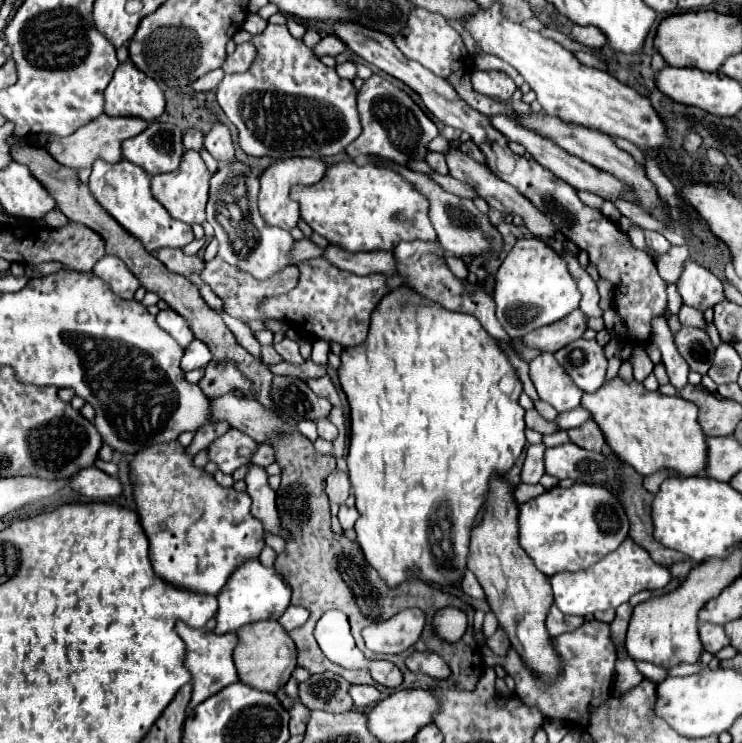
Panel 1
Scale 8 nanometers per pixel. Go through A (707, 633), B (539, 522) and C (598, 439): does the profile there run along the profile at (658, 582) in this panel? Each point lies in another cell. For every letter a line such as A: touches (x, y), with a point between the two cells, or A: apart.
A: apart
B: touches (592, 564)
C: apart

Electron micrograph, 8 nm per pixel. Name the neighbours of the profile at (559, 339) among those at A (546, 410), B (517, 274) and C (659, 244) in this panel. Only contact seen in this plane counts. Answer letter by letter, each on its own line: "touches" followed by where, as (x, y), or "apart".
A: apart
B: touches (550, 324)
C: apart

